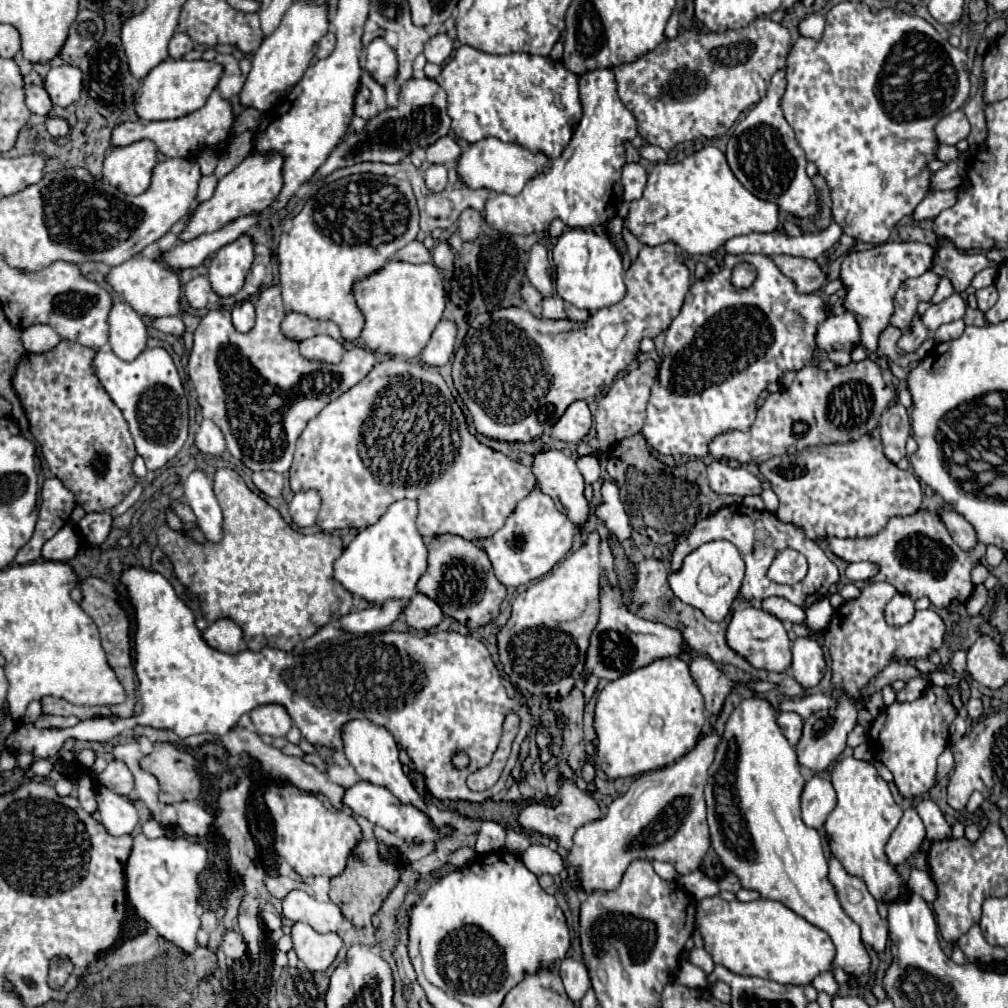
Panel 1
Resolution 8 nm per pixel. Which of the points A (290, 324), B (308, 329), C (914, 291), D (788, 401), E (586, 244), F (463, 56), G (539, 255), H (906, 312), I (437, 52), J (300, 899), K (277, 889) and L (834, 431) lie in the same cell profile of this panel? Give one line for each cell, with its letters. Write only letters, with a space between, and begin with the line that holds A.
A B
C H
D L
E
F
G
I
J
K

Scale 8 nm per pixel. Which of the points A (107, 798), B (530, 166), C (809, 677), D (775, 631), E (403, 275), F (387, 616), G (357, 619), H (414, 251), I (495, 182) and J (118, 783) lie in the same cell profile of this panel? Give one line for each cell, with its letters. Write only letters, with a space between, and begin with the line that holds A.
A
B I
C
D
E
F G
H
J

